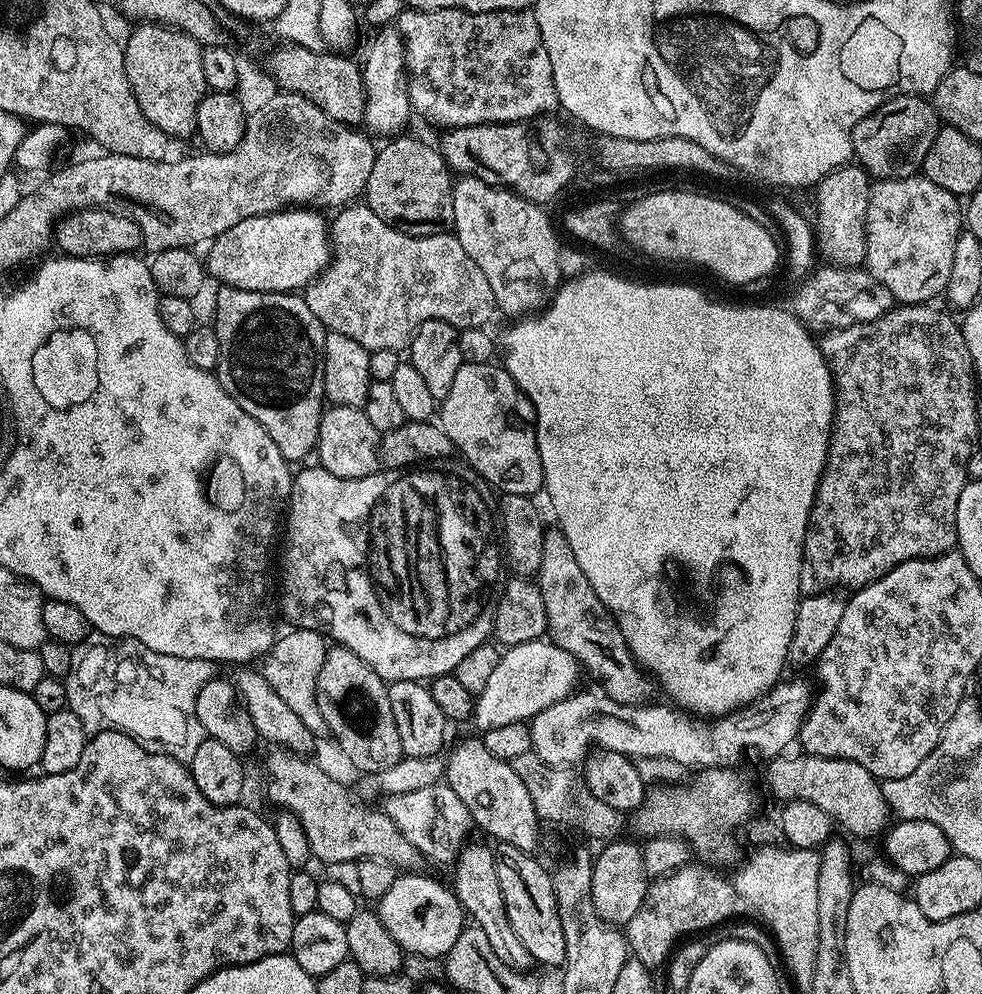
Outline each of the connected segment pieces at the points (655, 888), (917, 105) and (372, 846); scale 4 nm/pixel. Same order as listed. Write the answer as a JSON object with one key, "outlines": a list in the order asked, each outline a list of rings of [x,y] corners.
{"outlines":[[[[689,862],[670,875],[655,877],[649,883],[642,906],[638,906],[638,914],[634,914],[626,925],[628,950],[634,959],[650,970],[663,969],[677,945],[691,937],[688,936],[691,932],[704,932],[715,924],[749,914],[746,898],[738,894],[733,881],[720,872],[723,871],[703,862]]],[[[923,95],[895,96],[880,108],[862,118],[852,131],[852,154],[869,177],[897,180],[900,176],[917,175],[924,167],[926,154],[938,138],[942,121],[936,109]]],[[[272,750],[272,753],[268,756],[268,761],[265,762],[264,768],[268,771],[268,796],[276,804],[281,804],[283,811],[287,815],[291,816],[293,820],[299,824],[302,831],[306,834],[306,842],[310,844],[310,850],[312,851],[313,857],[319,861],[321,865],[329,864],[330,862],[350,862],[351,860],[385,860],[390,862],[398,870],[412,870],[417,867],[416,863],[421,863],[422,857],[420,851],[418,851],[414,846],[410,846],[410,842],[406,842],[406,838],[400,833],[398,828],[394,826],[394,822],[390,822],[390,818],[384,811],[377,810],[376,812],[372,808],[363,808],[360,804],[352,804],[352,800],[348,797],[348,792],[331,776],[328,772],[323,772],[316,764],[311,764],[308,758],[303,755],[297,754],[295,752],[289,752],[287,750]]]]}

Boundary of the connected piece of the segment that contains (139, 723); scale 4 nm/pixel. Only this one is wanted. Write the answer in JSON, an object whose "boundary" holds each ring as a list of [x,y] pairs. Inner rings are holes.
{"boundary":[[[92,634],[72,649],[72,669],[64,680],[68,708],[82,717],[84,731],[89,734],[125,732],[127,736],[134,736],[141,742],[155,746],[165,756],[172,756],[181,762],[191,762],[198,746],[202,746],[206,739],[202,722],[198,722],[196,717],[196,695],[207,680],[213,679],[212,668],[214,664],[210,660],[158,654],[139,640]]]}

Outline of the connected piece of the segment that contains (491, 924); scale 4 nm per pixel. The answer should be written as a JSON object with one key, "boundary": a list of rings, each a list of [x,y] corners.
{"boundary":[[[465,843],[460,849],[460,855],[455,859],[454,867],[451,869],[453,872],[450,887],[460,905],[464,907],[467,919],[485,932],[490,946],[494,946],[494,954],[498,954],[498,958],[502,958],[506,966],[521,970],[531,969],[534,961],[530,950],[522,946],[518,934],[514,934],[514,926],[510,926],[510,918],[506,918],[506,906],[502,898],[502,886],[498,886],[498,870],[493,849],[491,852],[484,844],[472,843]]]}

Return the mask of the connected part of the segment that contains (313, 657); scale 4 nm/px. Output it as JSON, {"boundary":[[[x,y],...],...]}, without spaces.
{"boundary":[[[292,628],[281,640],[279,637],[273,643],[268,655],[262,660],[262,671],[266,682],[274,686],[274,691],[282,697],[282,702],[286,702],[286,706],[290,706],[290,710],[294,710],[294,714],[302,718],[304,725],[316,738],[329,735],[326,722],[322,718],[322,710],[318,710],[316,701],[318,670],[322,670],[328,650],[329,645],[320,633],[305,628]]]}

